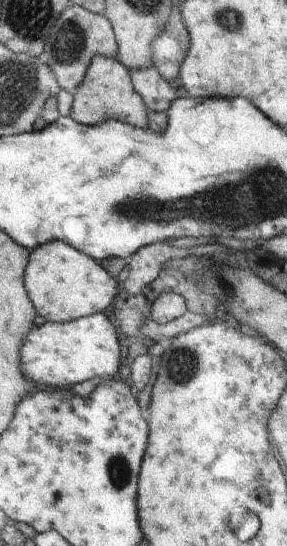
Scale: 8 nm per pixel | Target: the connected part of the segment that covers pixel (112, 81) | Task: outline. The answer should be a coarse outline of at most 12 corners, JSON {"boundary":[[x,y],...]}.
{"boundary":[[96,56],[72,92],[70,116],[148,129],[130,69]]}

